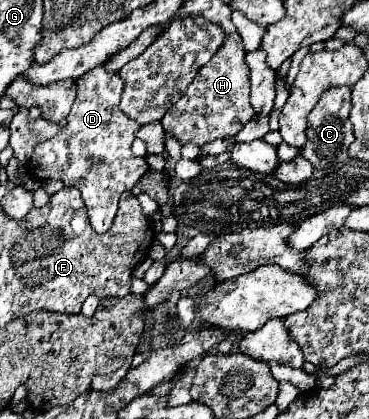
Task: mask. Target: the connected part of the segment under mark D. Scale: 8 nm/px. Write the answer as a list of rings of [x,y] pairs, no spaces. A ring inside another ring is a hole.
[[[96,66],[78,78],[76,84],[78,94],[66,118],[68,124],[60,128],[54,138],[40,142],[34,148],[28,172],[38,180],[60,180],[64,186],[78,188],[86,202],[90,224],[98,234],[102,234],[112,226],[120,196],[132,190],[150,166],[146,158],[138,158],[130,150],[140,124],[126,118],[118,108],[122,78],[106,72],[104,66]]]

